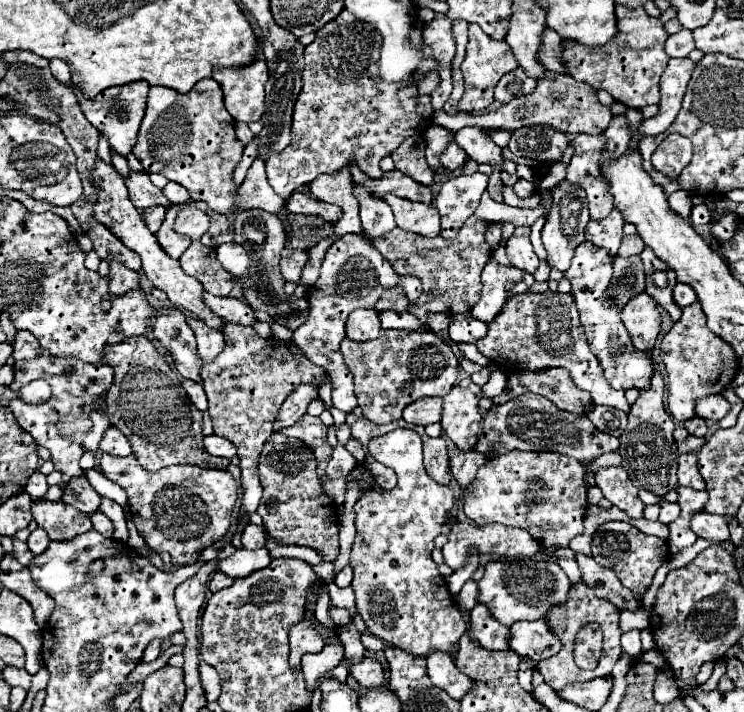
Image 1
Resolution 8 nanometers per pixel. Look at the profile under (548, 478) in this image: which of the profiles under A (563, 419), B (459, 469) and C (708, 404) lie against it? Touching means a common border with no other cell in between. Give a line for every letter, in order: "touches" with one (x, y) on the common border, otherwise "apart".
A: touches (538, 451)
B: touches (477, 471)
C: apart

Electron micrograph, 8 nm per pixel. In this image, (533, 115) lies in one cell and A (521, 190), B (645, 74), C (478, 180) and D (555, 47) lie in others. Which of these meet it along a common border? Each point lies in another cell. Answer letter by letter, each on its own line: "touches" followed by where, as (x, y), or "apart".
A: apart
B: touches (580, 81)
C: apart
D: touches (554, 71)

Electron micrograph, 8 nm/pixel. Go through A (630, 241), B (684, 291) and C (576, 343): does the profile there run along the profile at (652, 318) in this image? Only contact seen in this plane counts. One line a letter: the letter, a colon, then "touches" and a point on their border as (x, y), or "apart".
A: apart
B: apart
C: apart

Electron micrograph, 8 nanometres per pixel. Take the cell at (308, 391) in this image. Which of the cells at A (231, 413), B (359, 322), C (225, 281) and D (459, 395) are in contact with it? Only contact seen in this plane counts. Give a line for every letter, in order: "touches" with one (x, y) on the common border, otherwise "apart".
A: touches (286, 398)
B: apart
C: apart
D: apart

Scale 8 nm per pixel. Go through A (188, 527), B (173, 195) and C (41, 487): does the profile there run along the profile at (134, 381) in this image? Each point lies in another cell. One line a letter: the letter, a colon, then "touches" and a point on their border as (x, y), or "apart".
A: touches (174, 464)
B: apart
C: apart

